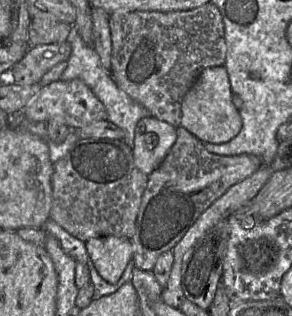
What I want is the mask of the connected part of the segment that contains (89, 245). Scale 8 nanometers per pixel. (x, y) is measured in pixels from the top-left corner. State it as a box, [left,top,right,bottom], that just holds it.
[84,236,133,284]

